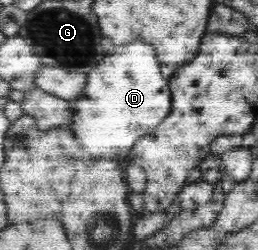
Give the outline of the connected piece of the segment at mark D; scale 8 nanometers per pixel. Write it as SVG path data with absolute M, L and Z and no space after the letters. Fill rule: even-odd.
M130 41L128 45L122 45L120 51L103 57L87 74L87 82L83 94L69 100L71 109L75 109L71 122L65 126L76 131L80 143L88 147L88 153L94 159L122 159L127 157L134 145L144 136L149 135L160 123L164 121L171 110L172 94L162 93L166 89L168 80L160 72L160 63L156 59L156 51L150 43L144 41Z

